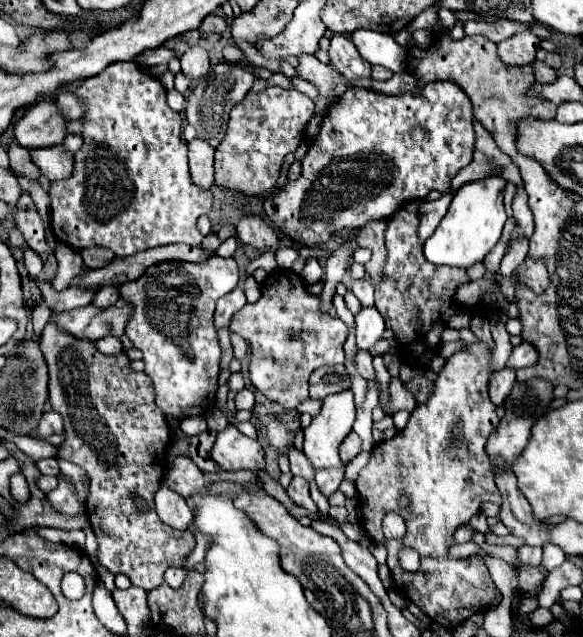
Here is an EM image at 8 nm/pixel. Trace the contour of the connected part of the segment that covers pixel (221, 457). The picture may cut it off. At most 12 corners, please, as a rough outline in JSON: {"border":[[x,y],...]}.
{"border":[[233,425],[211,457],[223,471],[265,471],[259,441]]}

